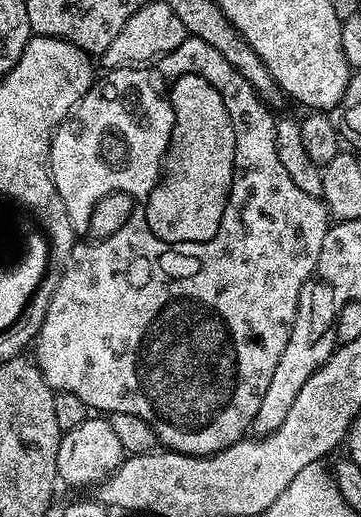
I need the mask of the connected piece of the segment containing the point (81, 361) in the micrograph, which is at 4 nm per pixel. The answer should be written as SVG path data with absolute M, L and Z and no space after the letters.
M186 36L181 45L162 56L156 64L166 72L182 73L183 76L185 69L197 69L197 76L205 73L205 77L209 77L211 87L215 87L219 93L225 93L223 104L229 105L227 113L233 113L230 123L237 125L237 165L233 168L233 173L237 176L237 189L233 189L233 201L229 201L229 213L225 213L221 237L217 237L213 245L161 245L161 241L153 241L151 227L147 222L141 221L141 209L137 209L137 205L97 205L97 197L105 197L105 193L113 189L114 166L101 165L101 155L91 153L93 144L92 137L86 132L86 116L78 111L67 114L65 122L54 131L49 144L49 174L52 175L57 193L67 207L71 227L78 235L83 236L73 244L71 259L61 273L59 287L55 287L55 295L49 301L41 329L37 332L35 360L41 368L43 379L54 391L79 395L79 399L83 399L83 403L87 403L90 410L100 411L105 415L139 415L139 419L146 421L157 432L157 440L166 450L188 453L191 457L210 457L212 453L231 447L250 432L255 411L259 411L259 403L263 403L263 395L271 383L271 375L275 375L279 355L283 355L283 347L287 347L287 339L295 323L301 289L316 274L319 251L323 251L323 235L327 235L331 216L321 197L312 197L307 195L307 191L295 187L291 175L287 175L283 163L279 163L279 151L275 147L277 122L274 114L269 114L272 112L250 87L247 79L243 79L243 75L239 75L239 71L235 71L235 67L231 67L231 63L227 63L227 59L223 59L223 55L219 55L215 47L203 43L203 39L198 37Z

